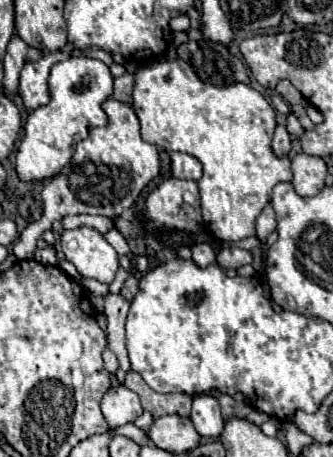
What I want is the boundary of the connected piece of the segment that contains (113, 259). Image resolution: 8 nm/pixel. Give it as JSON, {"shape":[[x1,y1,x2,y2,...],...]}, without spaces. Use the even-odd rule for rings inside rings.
{"shape":[[86,225,78,229,64,229,60,235,60,247,82,277,92,277,102,283,114,281,120,267,118,253,106,241,104,233]]}

